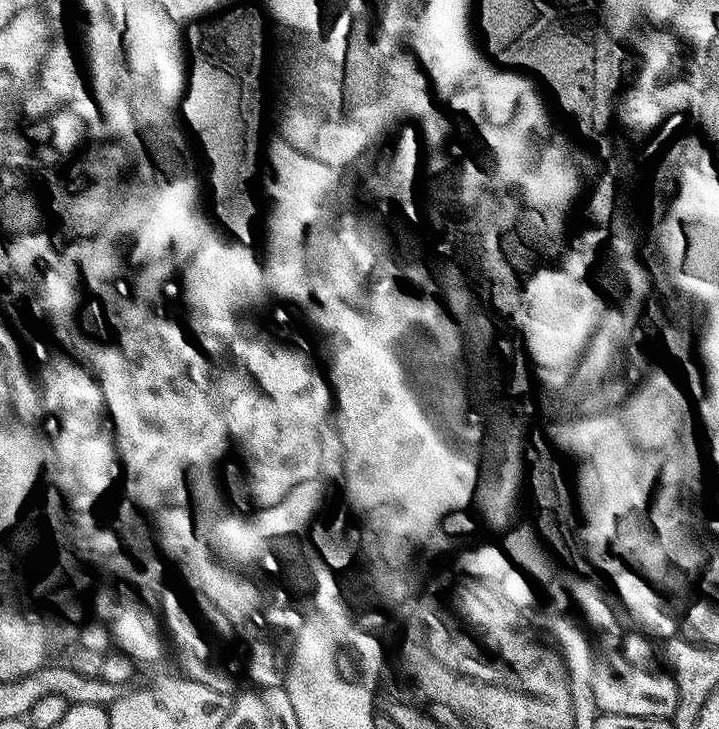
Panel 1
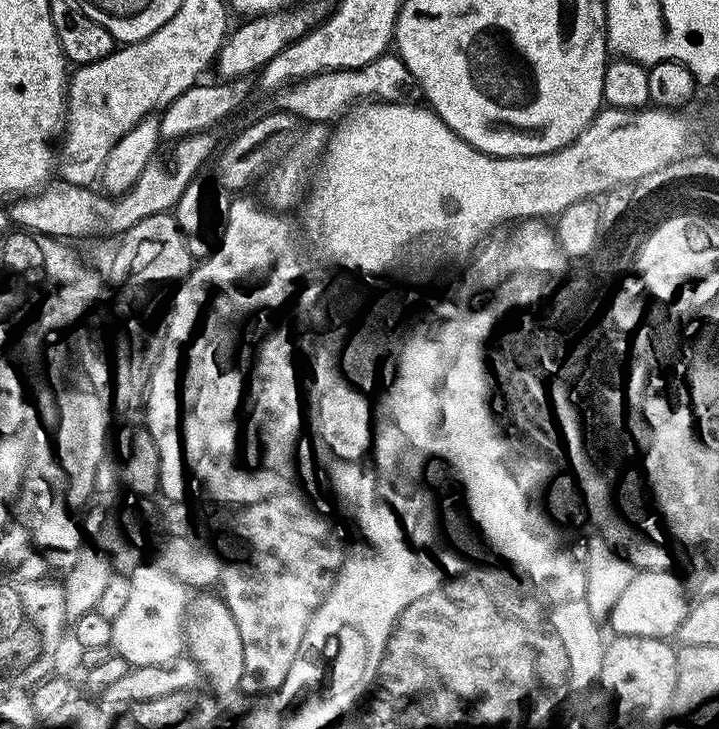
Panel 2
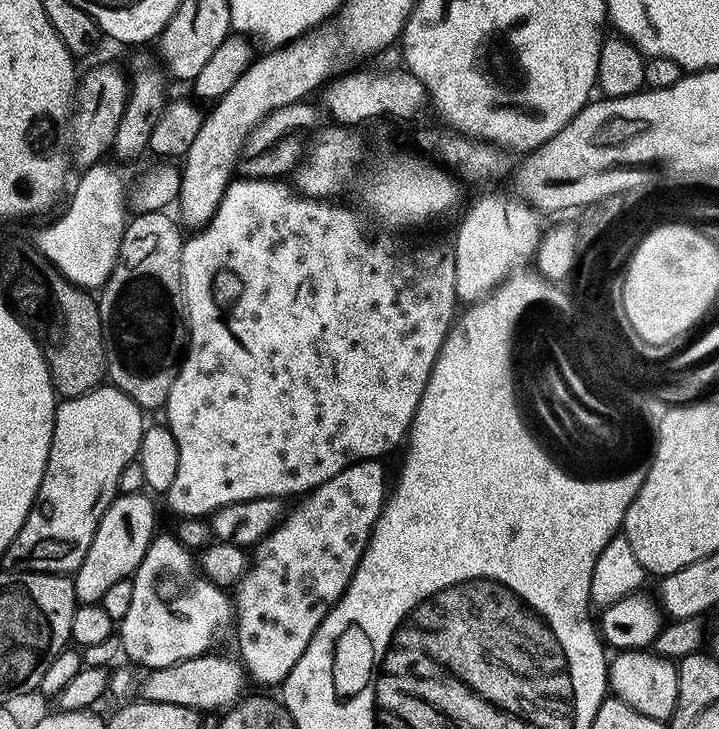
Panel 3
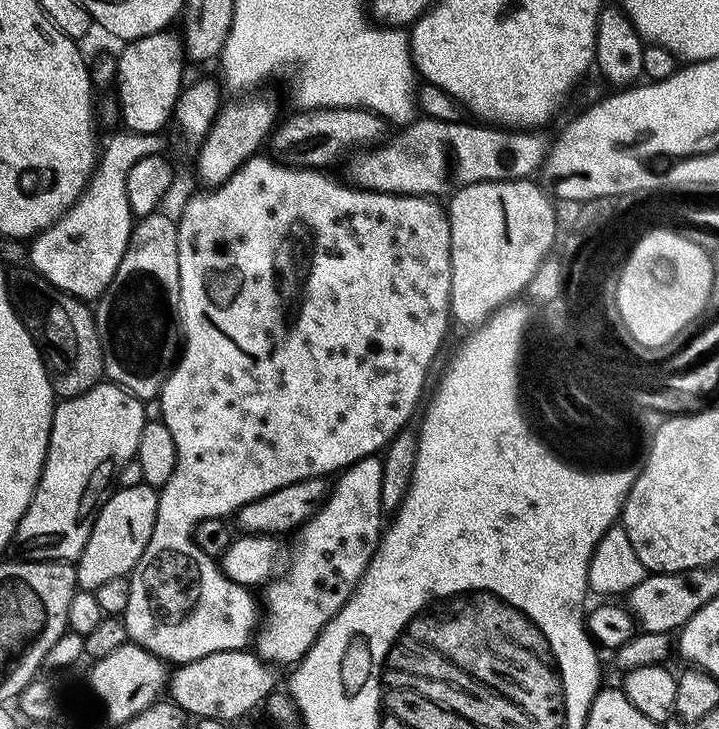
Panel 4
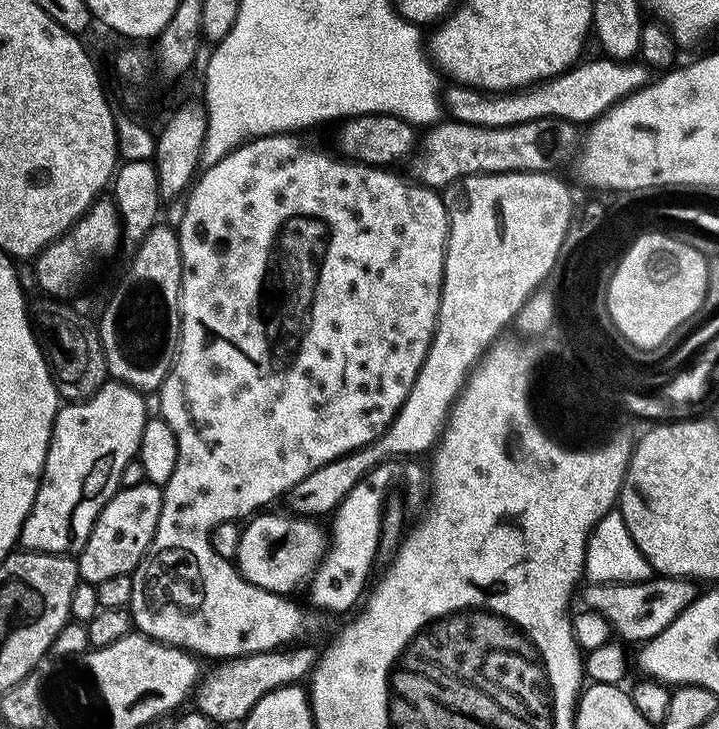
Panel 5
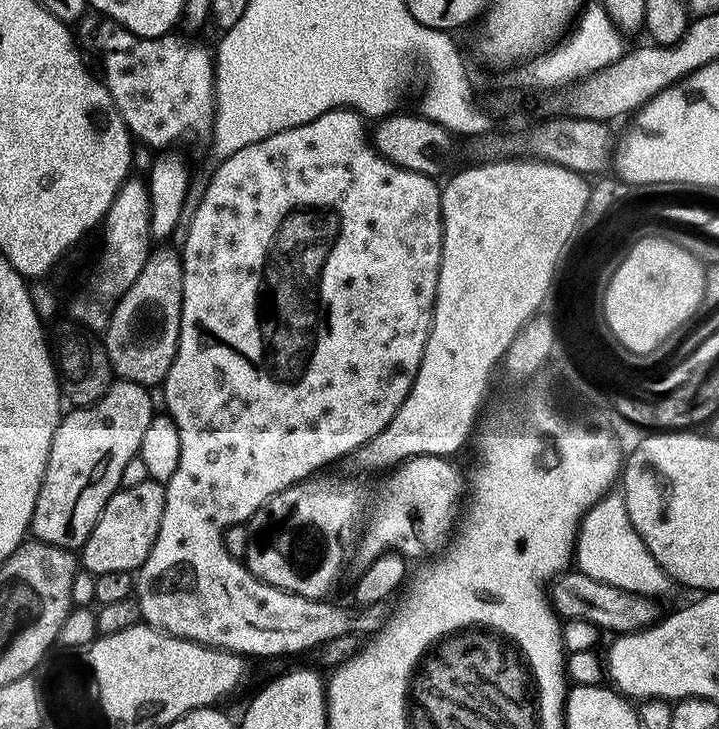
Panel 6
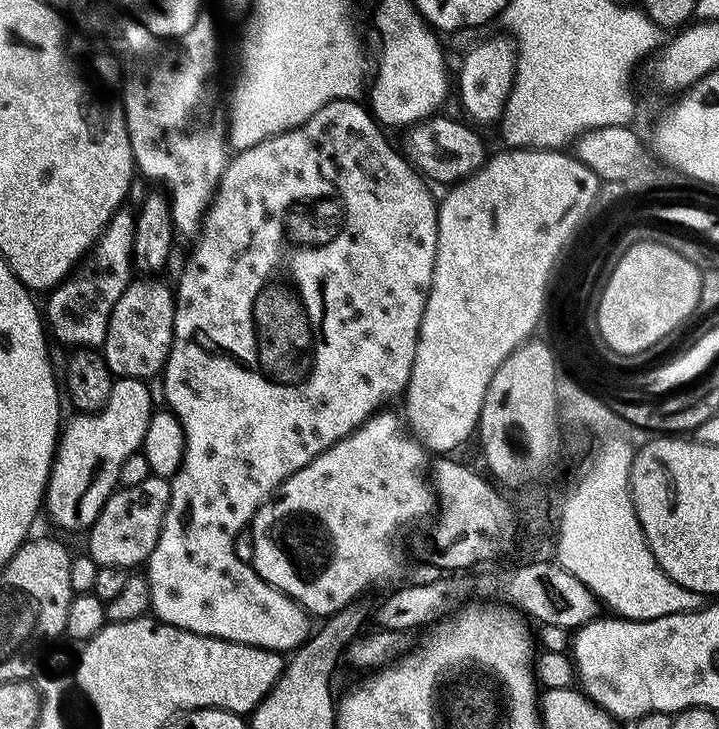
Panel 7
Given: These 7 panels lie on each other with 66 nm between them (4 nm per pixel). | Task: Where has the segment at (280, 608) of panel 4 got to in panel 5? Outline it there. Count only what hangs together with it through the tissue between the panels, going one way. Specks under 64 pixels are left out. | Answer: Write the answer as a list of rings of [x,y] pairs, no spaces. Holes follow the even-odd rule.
[[[385,462],[372,469],[365,479],[354,486],[354,490],[350,490],[350,494],[346,494],[346,498],[336,507],[336,511],[331,513],[332,528],[330,524],[328,551],[324,553],[324,559],[320,561],[315,574],[306,585],[309,600],[307,603],[313,609],[321,613],[322,611],[350,611],[351,613],[361,603],[369,587],[368,575],[372,572],[372,566],[374,567],[377,563],[376,551],[378,550],[380,519],[383,516],[383,502],[393,487],[392,466],[391,463]]]

